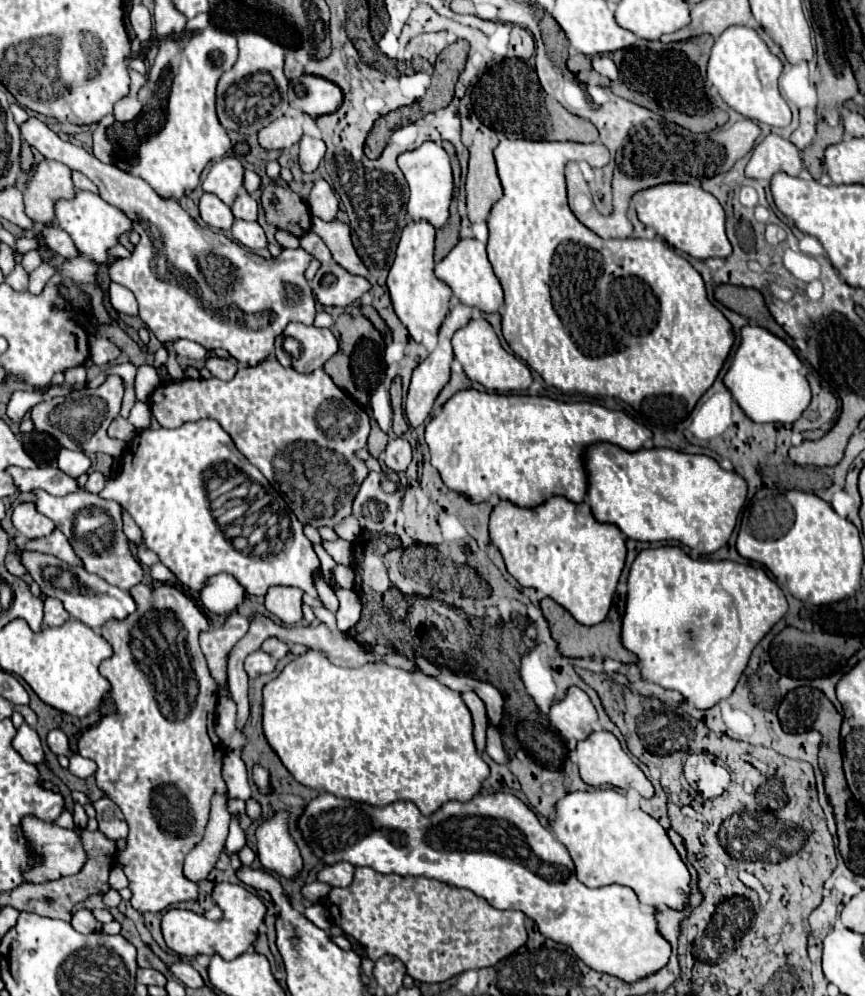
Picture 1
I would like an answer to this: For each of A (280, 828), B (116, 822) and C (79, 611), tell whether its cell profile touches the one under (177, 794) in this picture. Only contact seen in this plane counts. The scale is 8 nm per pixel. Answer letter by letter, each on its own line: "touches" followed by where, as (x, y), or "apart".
A: apart
B: touches (121, 812)
C: touches (122, 618)

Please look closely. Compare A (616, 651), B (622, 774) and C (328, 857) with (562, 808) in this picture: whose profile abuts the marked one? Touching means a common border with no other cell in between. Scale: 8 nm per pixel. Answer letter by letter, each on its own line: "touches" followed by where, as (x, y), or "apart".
A: apart
B: touches (610, 787)
C: touches (583, 882)

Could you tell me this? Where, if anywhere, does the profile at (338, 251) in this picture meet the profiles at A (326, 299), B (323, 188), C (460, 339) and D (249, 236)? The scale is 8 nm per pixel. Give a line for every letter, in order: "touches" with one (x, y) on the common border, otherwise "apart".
A: touches (347, 270)
B: touches (323, 220)
C: apart
D: apart

